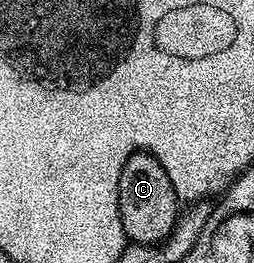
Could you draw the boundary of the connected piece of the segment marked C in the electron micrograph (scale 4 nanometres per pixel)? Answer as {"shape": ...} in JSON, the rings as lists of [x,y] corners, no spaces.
{"shape":[[[140,151],[125,163],[119,180],[119,210],[128,242],[157,245],[166,242],[174,234],[181,208],[175,185],[171,181],[174,181],[172,174],[165,171],[162,160],[154,152]]]}

